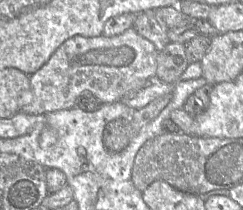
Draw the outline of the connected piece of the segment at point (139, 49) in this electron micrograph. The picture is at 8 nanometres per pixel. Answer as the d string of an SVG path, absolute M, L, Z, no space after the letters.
M131 27L123 33L112 37L103 34L95 37L76 35L63 42L51 55L49 60L35 73L30 75L30 85L34 94L31 103L25 105L20 112L40 115L75 106L79 95L90 91L103 103L114 103L137 83L156 76L158 50L155 45Z

